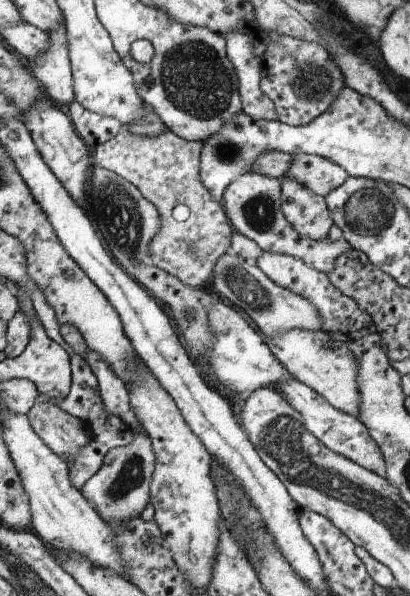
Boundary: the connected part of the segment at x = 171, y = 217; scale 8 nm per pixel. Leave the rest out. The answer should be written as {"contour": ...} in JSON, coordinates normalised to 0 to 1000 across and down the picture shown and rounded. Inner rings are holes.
{"contour":[[[302,215],[280,232],[237,243],[229,275],[322,305],[388,349],[395,383],[366,408],[363,440],[429,463],[456,480],[510,475],[534,433],[559,416],[563,376],[541,342],[520,332],[488,299],[488,265],[500,240],[459,237],[420,218],[351,230]]]}

